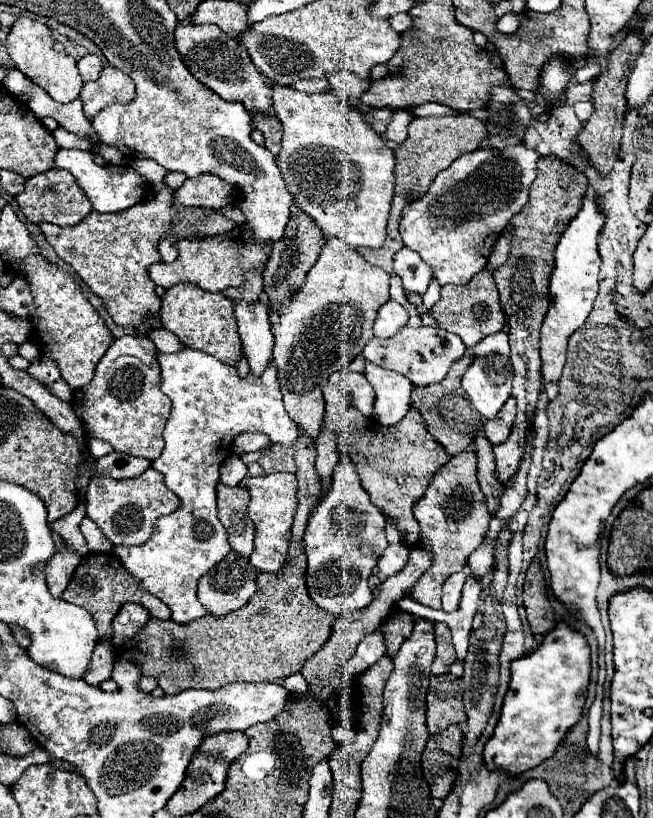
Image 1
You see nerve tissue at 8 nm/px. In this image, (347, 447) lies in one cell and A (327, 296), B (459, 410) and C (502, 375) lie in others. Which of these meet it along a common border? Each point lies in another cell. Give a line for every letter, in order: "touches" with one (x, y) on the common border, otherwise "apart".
A: touches (324, 405)
B: touches (429, 432)
C: apart

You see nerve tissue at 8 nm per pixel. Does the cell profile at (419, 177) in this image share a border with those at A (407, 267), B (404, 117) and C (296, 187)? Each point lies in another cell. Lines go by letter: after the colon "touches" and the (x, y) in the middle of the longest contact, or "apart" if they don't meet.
A: touches (393, 258)
B: touches (407, 131)
C: touches (390, 207)

